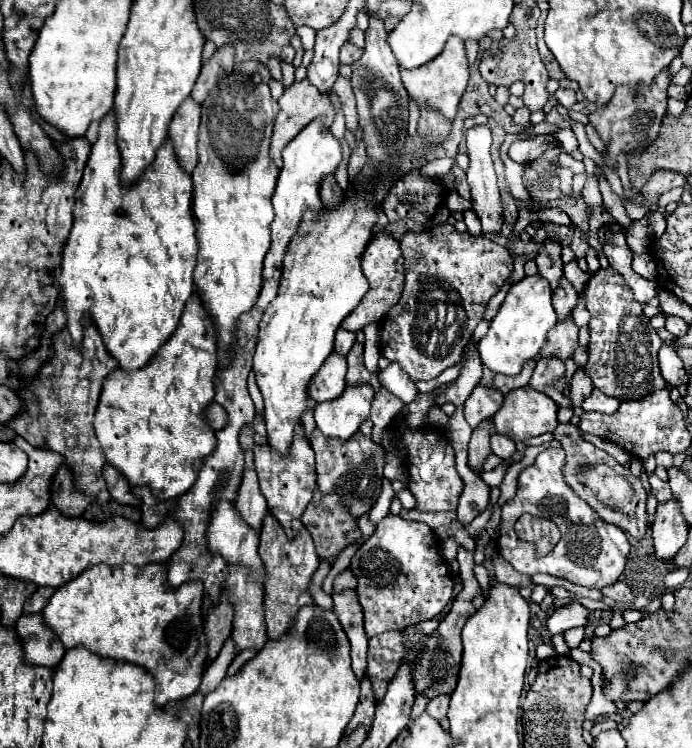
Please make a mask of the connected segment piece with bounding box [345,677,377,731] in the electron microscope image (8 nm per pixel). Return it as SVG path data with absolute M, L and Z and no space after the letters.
M363 677L361 681L361 695L359 695L359 703L357 703L357 709L355 709L355 715L353 719L349 721L347 729L345 731L355 731L355 727L363 725L367 731L371 729L371 723L373 723L373 715L375 715L375 697L373 697L373 689L371 689L371 683L367 677Z

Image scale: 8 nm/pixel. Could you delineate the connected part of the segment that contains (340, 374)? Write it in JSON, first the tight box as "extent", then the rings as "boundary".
{"extent":[309,353,345,403],"boundary":[[[331,353],[329,359],[323,363],[321,371],[317,371],[317,375],[313,377],[313,383],[309,383],[309,397],[313,397],[317,403],[339,399],[345,391],[345,373],[345,359]]]}

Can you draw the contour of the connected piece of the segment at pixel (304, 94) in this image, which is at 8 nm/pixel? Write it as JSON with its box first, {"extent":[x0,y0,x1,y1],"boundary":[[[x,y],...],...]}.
{"extent":[269,79,335,167],"boundary":[[[307,79],[295,81],[279,99],[281,111],[275,119],[273,135],[271,135],[271,149],[269,155],[277,167],[281,167],[281,151],[293,137],[311,121],[321,115],[327,115],[327,125],[333,123],[335,109],[329,101],[329,95],[321,95],[317,87],[313,87]]]}

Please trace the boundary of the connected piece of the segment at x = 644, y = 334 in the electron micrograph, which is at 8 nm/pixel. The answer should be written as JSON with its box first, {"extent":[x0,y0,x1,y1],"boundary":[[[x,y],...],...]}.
{"extent":[585,267,673,401],"boundary":[[[613,267],[599,269],[591,275],[585,287],[585,307],[591,313],[591,339],[587,345],[589,361],[585,373],[601,393],[615,397],[617,401],[633,401],[659,389],[673,389],[659,371],[657,351],[663,341],[643,315],[643,305],[635,301],[633,291]]]}

